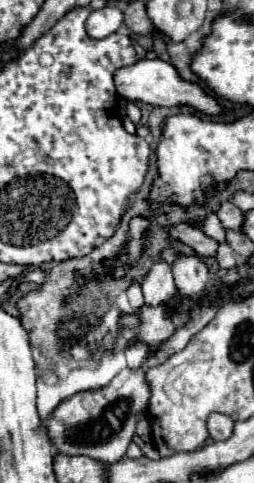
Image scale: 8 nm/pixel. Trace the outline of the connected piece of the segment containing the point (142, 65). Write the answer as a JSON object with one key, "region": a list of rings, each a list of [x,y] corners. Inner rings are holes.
{"region":[[[137,60],[131,66],[123,66],[119,70],[115,70],[113,74],[115,80],[115,88],[119,92],[119,96],[131,100],[131,102],[147,102],[151,106],[177,106],[177,104],[189,104],[193,108],[197,108],[199,112],[205,114],[219,114],[223,108],[219,104],[217,98],[205,94],[197,84],[185,82],[177,70],[163,60]]]}

